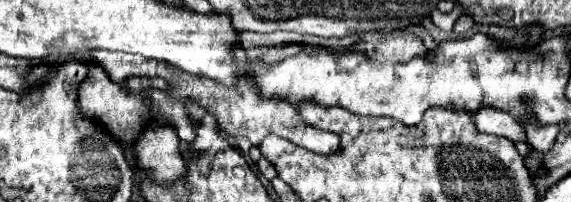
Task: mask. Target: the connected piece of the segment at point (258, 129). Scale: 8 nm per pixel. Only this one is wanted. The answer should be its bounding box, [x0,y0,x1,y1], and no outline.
[208,81,340,155]

